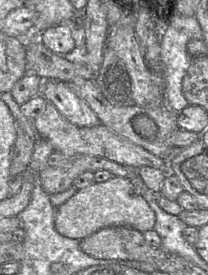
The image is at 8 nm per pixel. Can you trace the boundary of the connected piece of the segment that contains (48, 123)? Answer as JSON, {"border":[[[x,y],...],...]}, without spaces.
{"border":[[[48,101],[43,113],[33,120],[33,126],[38,137],[47,139],[52,144],[54,151],[65,155],[86,154],[104,157],[133,169],[148,166],[169,172],[168,159],[160,158],[148,152],[141,146],[115,134],[101,123],[93,127],[78,127],[64,118],[57,108]]]}

